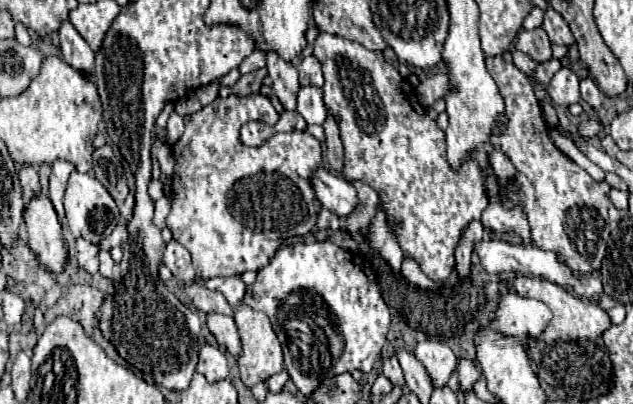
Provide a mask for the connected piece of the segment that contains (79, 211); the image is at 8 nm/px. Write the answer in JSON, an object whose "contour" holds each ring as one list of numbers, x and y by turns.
{"contour":[[74,171,70,175,70,179,68,179,66,197,64,197,64,209,66,209,68,227,74,233,74,237,82,237,82,239,92,241,92,243,98,243,104,237,108,237,112,233,112,229,116,227,118,217,120,217,114,199,102,187,102,183,98,183,94,179,94,175,90,175,90,173,78,173,78,171]]}

